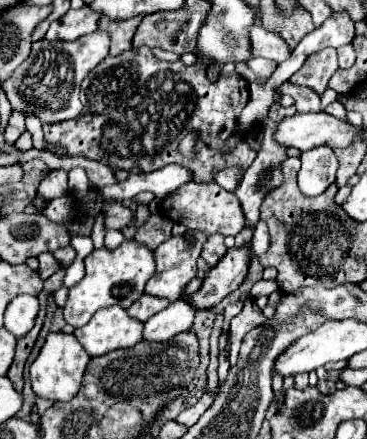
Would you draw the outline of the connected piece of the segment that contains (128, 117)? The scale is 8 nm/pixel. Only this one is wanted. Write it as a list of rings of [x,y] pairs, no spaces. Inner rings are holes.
[[[141,46],[119,56],[109,54],[93,68],[81,82],[81,116],[43,124],[43,134],[47,148],[63,148],[65,156],[85,156],[111,168],[119,168],[123,162],[123,168],[125,164],[127,170],[137,170],[139,166],[143,172],[153,172],[167,164],[181,164],[191,170],[195,182],[213,182],[215,170],[239,166],[245,174],[255,160],[255,150],[249,148],[237,128],[247,100],[247,80],[237,72],[221,74],[217,82],[209,82],[205,68],[199,64],[185,66],[181,60],[161,62],[147,46]],[[189,130],[201,134],[195,162],[177,152],[181,138]],[[231,136],[239,140],[237,146],[223,154],[223,144]]]

